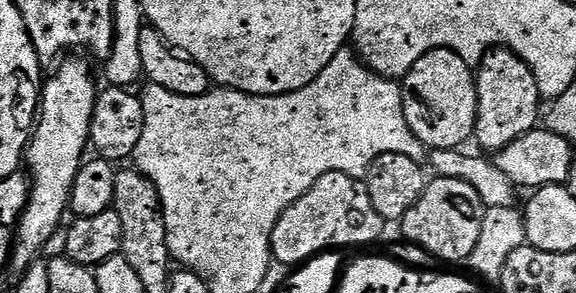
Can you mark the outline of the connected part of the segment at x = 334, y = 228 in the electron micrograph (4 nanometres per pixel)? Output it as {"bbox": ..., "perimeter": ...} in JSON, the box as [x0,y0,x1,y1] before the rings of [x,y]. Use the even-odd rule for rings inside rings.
{"bbox":[272,173,386,269],"perimeter":[[[326,173],[309,189],[274,225],[272,258],[277,264],[285,263],[289,269],[303,265],[323,252],[342,247],[360,247],[372,243],[386,227],[386,221],[374,209],[367,186],[346,173]]]}

